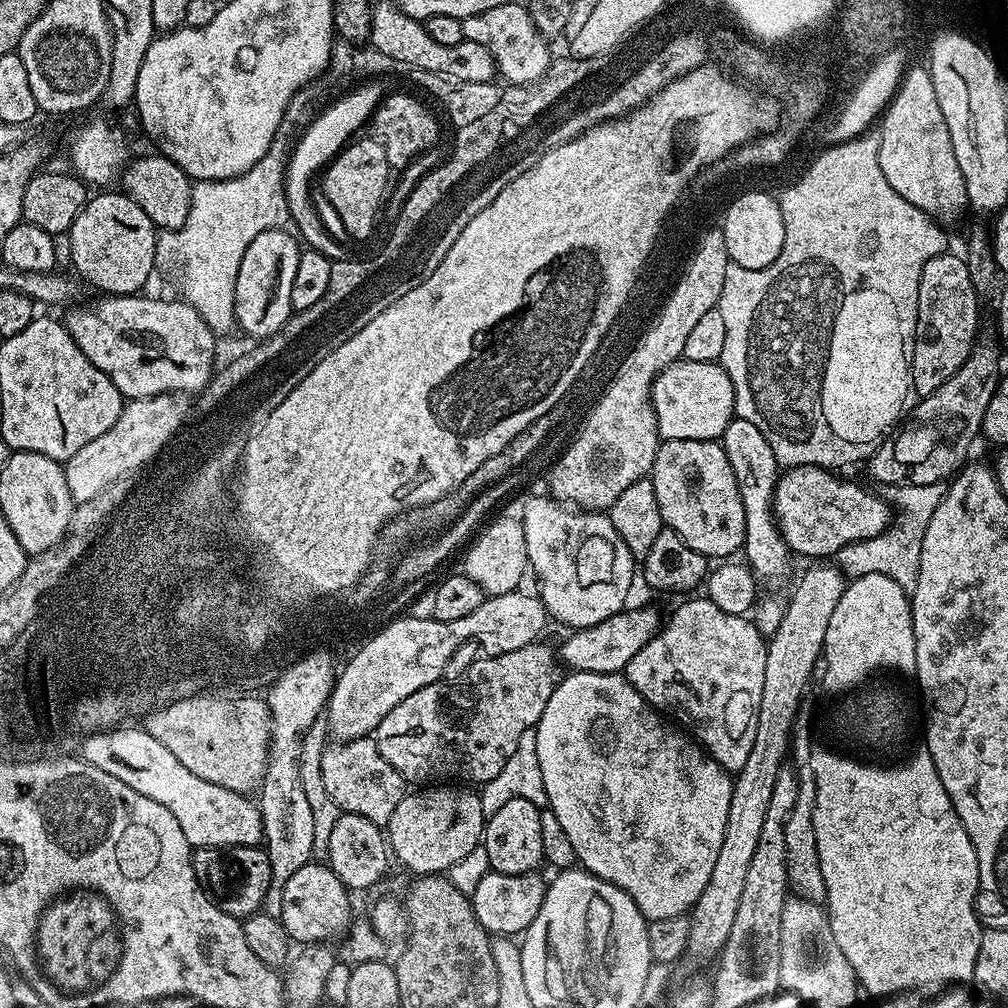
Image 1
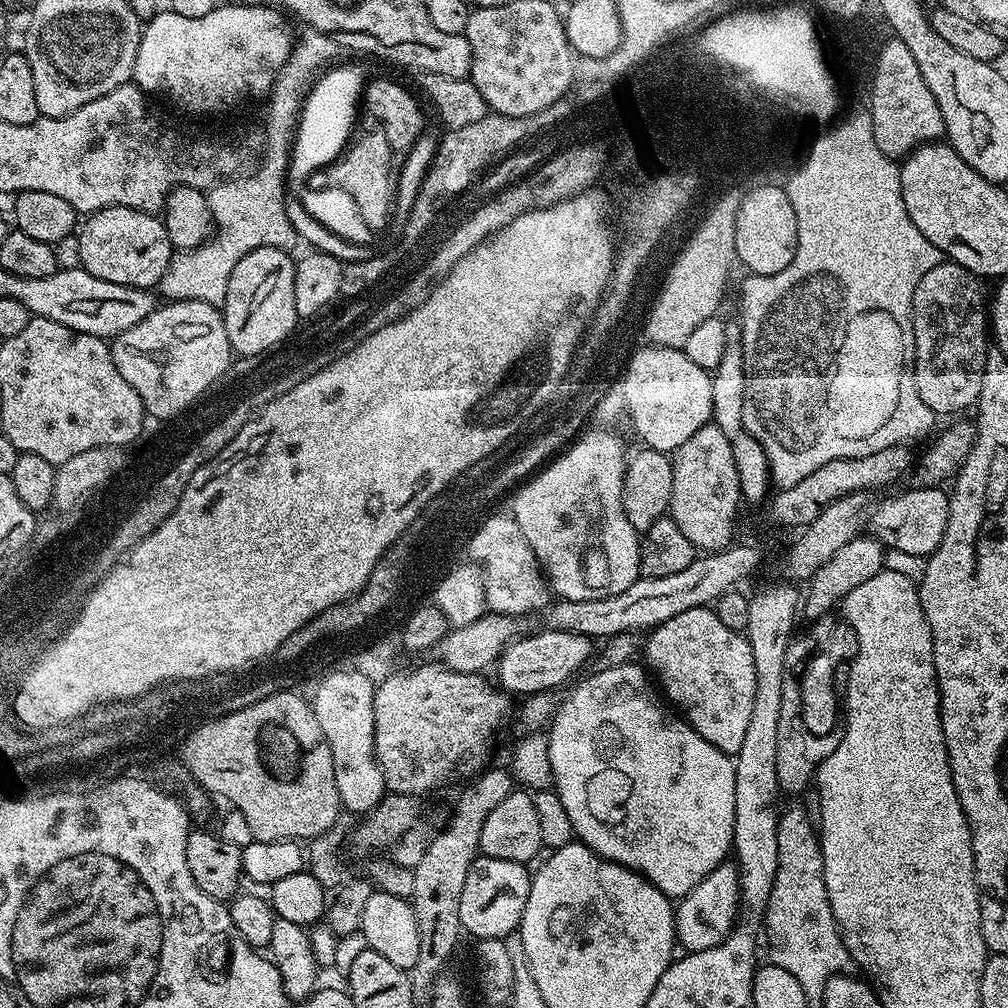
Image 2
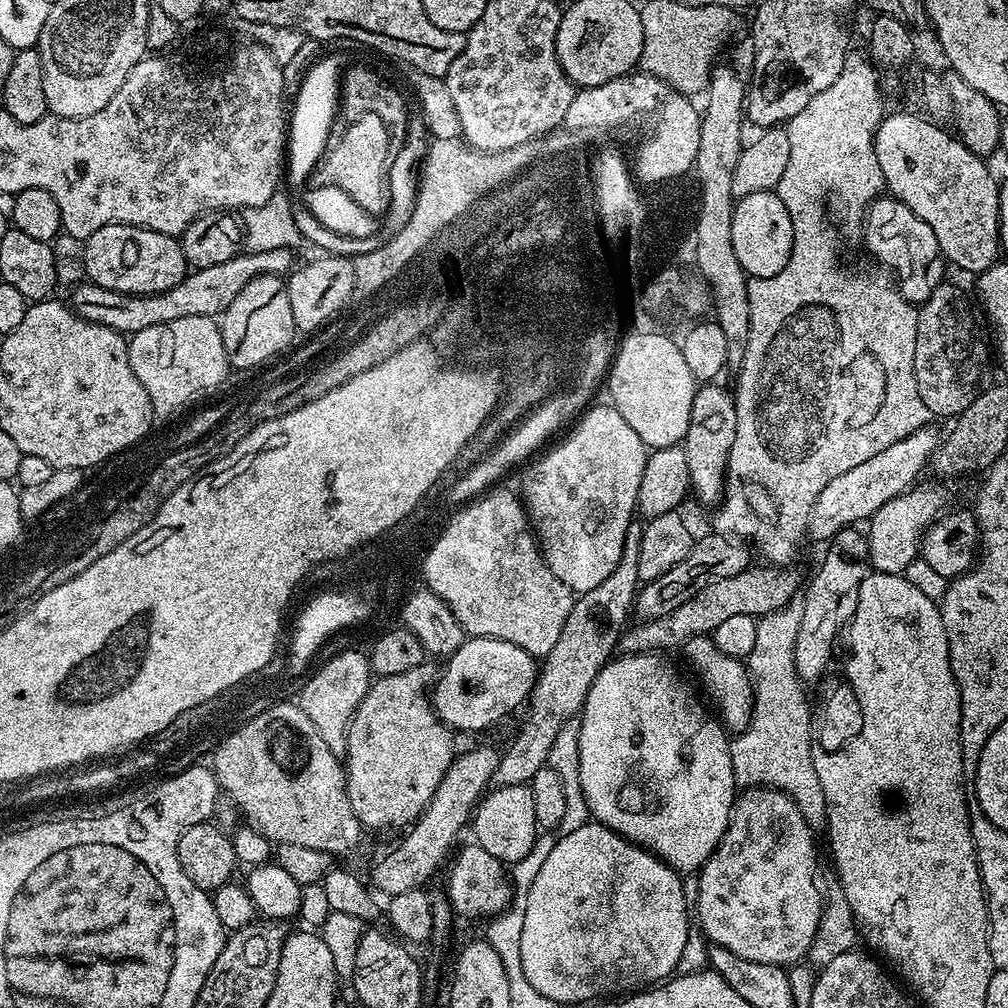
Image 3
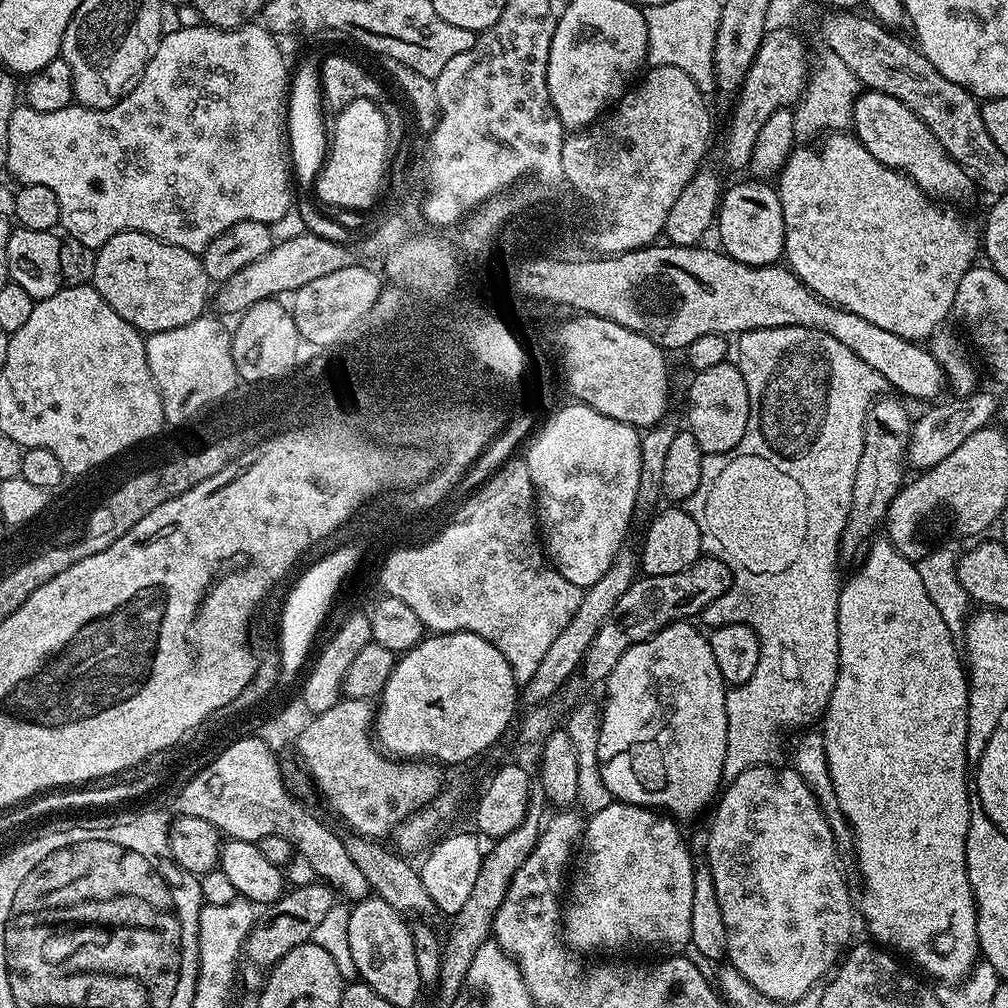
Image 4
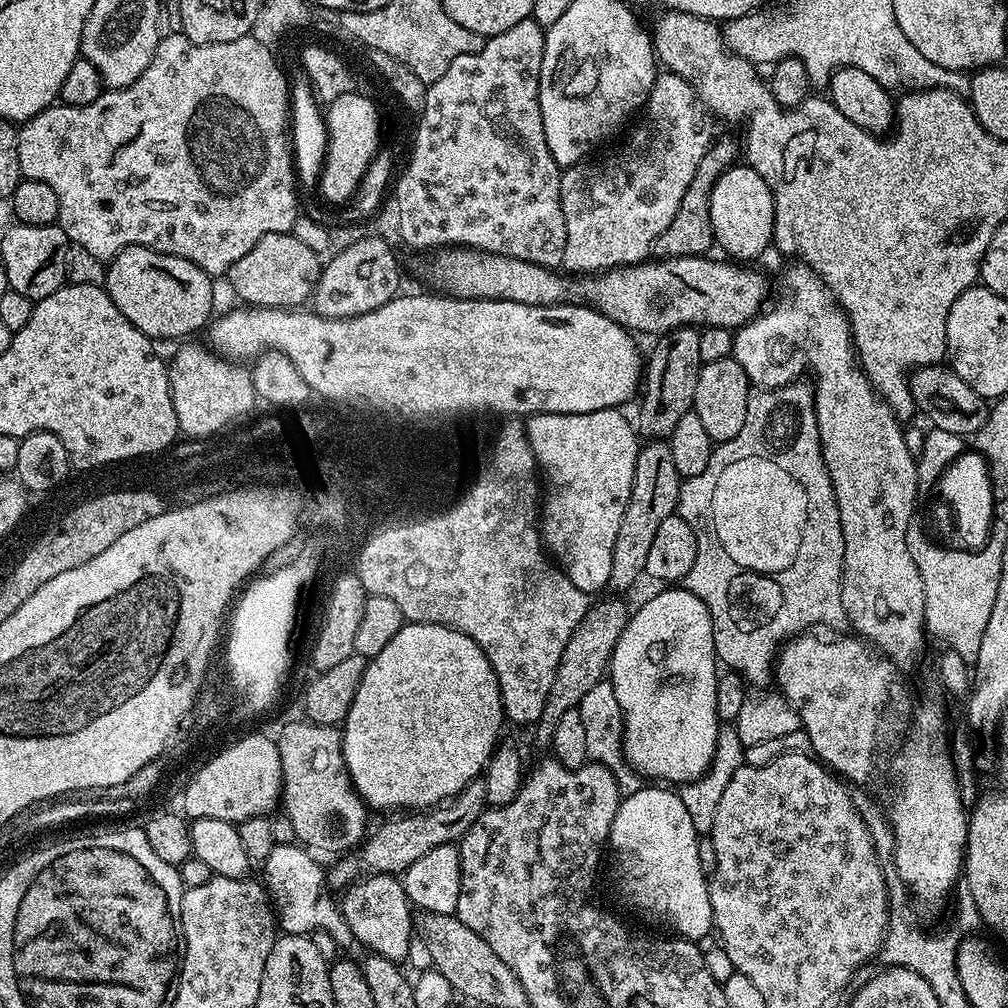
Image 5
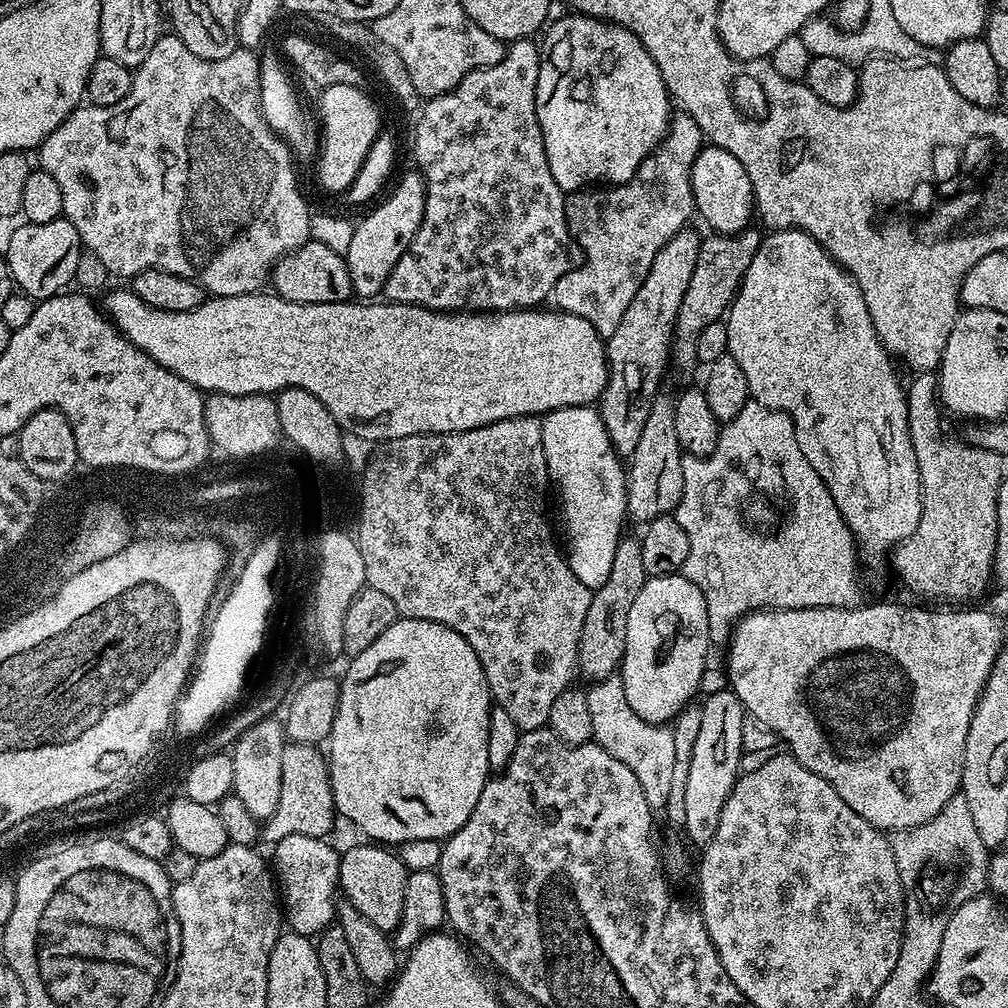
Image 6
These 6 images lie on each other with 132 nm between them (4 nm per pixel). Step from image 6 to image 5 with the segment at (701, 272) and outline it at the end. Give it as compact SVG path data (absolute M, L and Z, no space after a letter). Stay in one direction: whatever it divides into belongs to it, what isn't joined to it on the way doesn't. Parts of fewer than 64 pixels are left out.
M695 327L675 328L673 332L665 332L655 337L656 345L649 356L647 353L646 367L642 372L640 413L634 416L634 424L641 437L664 440L671 436L678 421L692 411L694 386L698 386L698 374L702 367L698 354L699 337L700 332Z

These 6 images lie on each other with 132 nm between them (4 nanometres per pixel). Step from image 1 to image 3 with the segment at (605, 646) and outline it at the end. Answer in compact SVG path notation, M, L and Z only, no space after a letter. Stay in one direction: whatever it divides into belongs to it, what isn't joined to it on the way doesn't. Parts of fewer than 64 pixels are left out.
M474 636L465 639L464 644L458 646L456 653L447 657L445 664L448 665L445 666L444 672L442 668L437 675L430 692L432 707L436 709L437 716L451 729L461 728L464 732L480 732L483 728L498 723L507 712L514 711L520 703L523 705L531 697L538 675L537 657L514 646L514 642L506 642L489 636Z

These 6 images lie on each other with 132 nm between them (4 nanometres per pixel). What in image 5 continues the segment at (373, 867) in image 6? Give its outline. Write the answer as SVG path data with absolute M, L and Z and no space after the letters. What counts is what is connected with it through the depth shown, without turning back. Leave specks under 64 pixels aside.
M395 875L365 876L343 889L344 901L339 901L340 911L353 932L355 943L371 955L404 962L408 947L414 944L414 909L408 903L404 885Z

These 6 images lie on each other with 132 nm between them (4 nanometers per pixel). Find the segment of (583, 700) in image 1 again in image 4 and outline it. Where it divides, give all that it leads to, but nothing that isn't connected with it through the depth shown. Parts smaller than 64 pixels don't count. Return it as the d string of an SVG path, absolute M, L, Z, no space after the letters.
M677 622L667 624L662 631L654 634L646 642L638 642L618 658L614 670L606 681L608 697L602 700L602 715L600 718L600 733L598 734L598 762L602 782L606 782L606 790L619 803L637 804L640 808L663 810L673 817L692 816L700 812L708 803L711 805L717 799L724 780L724 763L726 762L726 685L718 670L718 662L714 662L712 648L708 645L708 636L700 633L692 622Z

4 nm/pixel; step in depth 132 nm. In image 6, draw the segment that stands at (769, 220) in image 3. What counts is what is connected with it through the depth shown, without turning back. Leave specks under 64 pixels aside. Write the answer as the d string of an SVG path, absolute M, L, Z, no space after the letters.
M705 146L700 149L698 158L692 167L692 199L695 211L709 224L716 234L733 236L749 227L754 216L754 201L750 174L742 167L742 162L734 158L734 154L726 154L726 150Z

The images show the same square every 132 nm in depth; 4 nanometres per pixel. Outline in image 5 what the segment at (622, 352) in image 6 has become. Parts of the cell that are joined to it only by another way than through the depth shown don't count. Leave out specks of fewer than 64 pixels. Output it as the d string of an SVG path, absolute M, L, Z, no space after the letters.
M717 135L713 139L706 154L702 154L702 162L698 162L698 170L694 170L694 179L690 182L690 186L686 186L686 194L682 198L682 203L678 205L670 226L666 226L662 234L658 234L655 244L652 245L650 252L653 257L703 256L709 251L708 247L713 247L714 241L710 226L710 194L714 190L714 182L727 168L737 163L741 152L742 148L737 137L735 140L732 136Z

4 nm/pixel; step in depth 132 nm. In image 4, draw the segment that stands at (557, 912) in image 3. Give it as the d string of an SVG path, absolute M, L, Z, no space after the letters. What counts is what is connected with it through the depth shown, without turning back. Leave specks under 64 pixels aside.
M614 802L606 806L606 810L598 810L587 817L588 829L584 832L584 841L578 844L578 860L580 865L570 876L570 883L566 888L566 903L562 908L562 935L569 948L577 953L584 952L612 952L615 948L624 948L627 944L637 944L640 948L649 948L652 954L680 954L689 947L691 938L691 906L694 895L694 857L688 853L688 844L680 833L680 828L671 815L661 814L651 808L640 808L637 804L622 804Z

